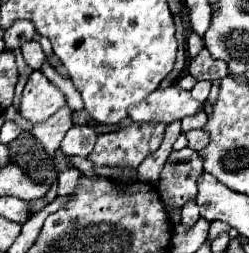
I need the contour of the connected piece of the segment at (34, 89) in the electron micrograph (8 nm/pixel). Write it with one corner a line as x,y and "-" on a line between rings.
33,72
23,88
21,116
33,124
39,124
53,116
61,106
65,106
63,92
53,86
41,72

